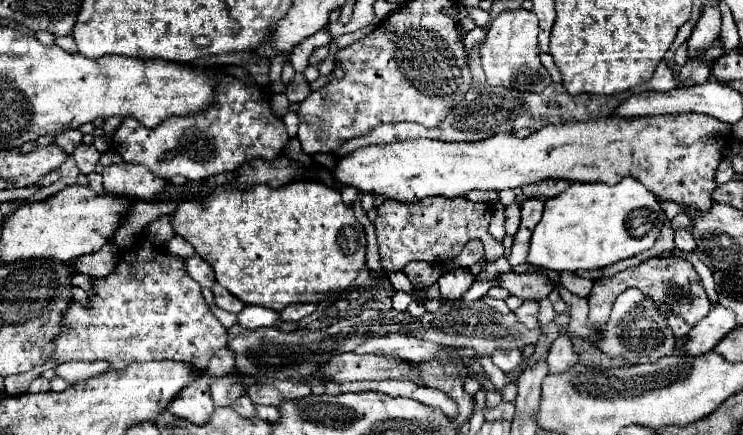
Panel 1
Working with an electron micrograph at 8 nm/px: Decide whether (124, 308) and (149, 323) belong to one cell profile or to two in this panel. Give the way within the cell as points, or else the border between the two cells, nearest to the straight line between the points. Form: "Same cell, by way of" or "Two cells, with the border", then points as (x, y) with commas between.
Same cell, by way of (126, 320), (144, 329)

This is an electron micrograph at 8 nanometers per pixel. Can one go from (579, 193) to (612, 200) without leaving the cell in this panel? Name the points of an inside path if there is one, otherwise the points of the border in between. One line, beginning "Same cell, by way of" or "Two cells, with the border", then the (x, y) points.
Same cell, by way of (596, 193)

